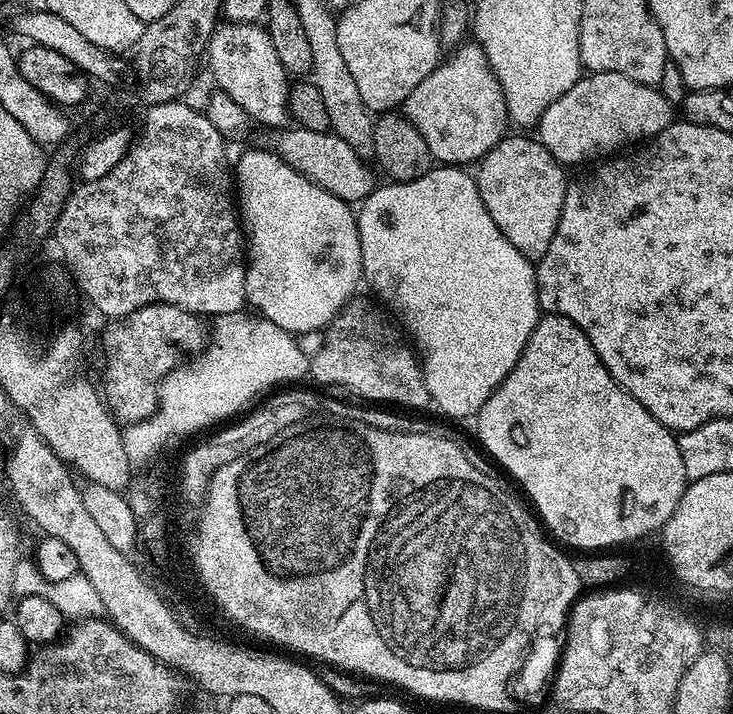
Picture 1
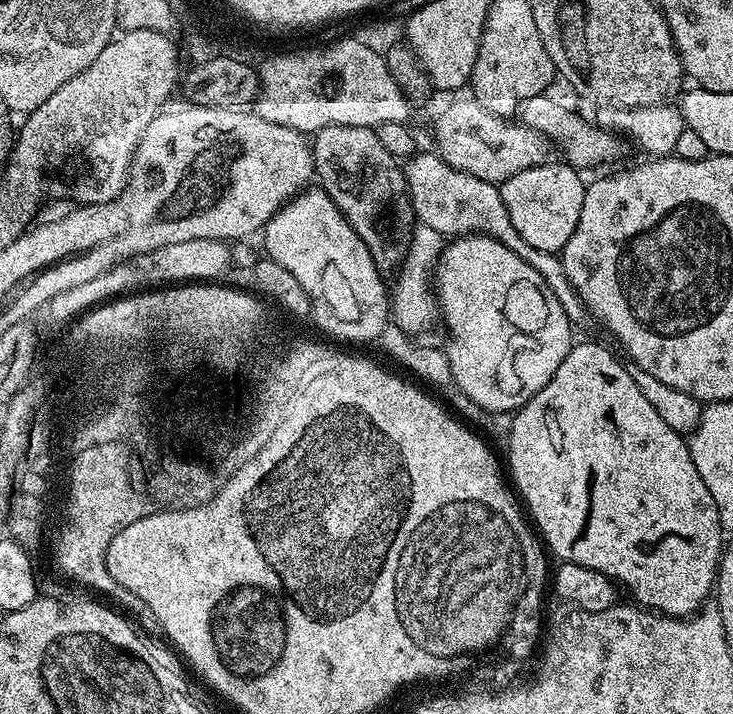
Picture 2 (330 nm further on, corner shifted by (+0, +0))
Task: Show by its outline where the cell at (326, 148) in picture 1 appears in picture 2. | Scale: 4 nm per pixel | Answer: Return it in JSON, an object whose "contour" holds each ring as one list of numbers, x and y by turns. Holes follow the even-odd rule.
{"contour":[[475,98,467,99,450,101,436,116,434,151,454,170,474,174,474,178,482,178,482,182,499,186,506,178,522,174,522,170,549,163,547,137,521,122,490,114]]}

